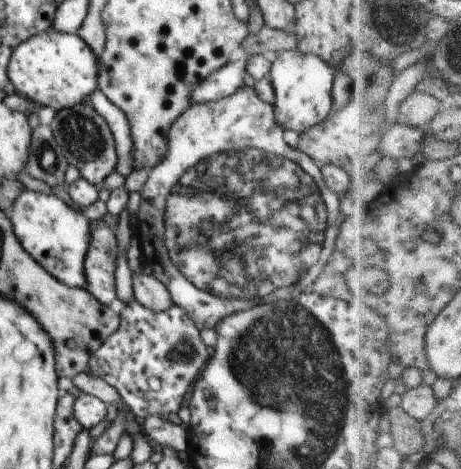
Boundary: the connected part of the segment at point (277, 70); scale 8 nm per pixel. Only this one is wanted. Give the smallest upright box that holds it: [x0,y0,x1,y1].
[268,49,336,134]

